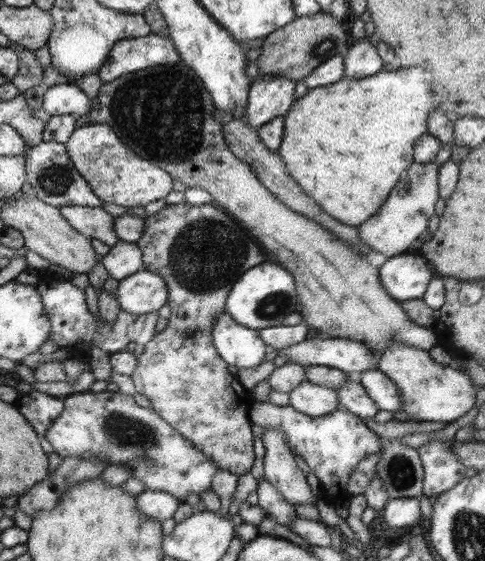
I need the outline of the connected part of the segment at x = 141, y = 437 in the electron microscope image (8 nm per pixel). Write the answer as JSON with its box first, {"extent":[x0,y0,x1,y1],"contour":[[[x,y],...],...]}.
{"extent":[46,390,221,504],"contour":[[[105,390],[100,393],[84,391],[72,393],[64,398],[64,409],[56,418],[46,433],[46,440],[52,445],[54,453],[64,457],[100,457],[100,460],[108,460],[108,464],[128,466],[132,470],[131,478],[137,478],[146,490],[164,491],[178,498],[182,504],[192,493],[202,493],[211,489],[212,478],[221,471],[212,459],[204,455],[200,449],[196,449],[188,438],[178,433],[178,430],[170,425],[154,408],[144,408],[134,401],[131,395],[125,395],[119,391]]]}

